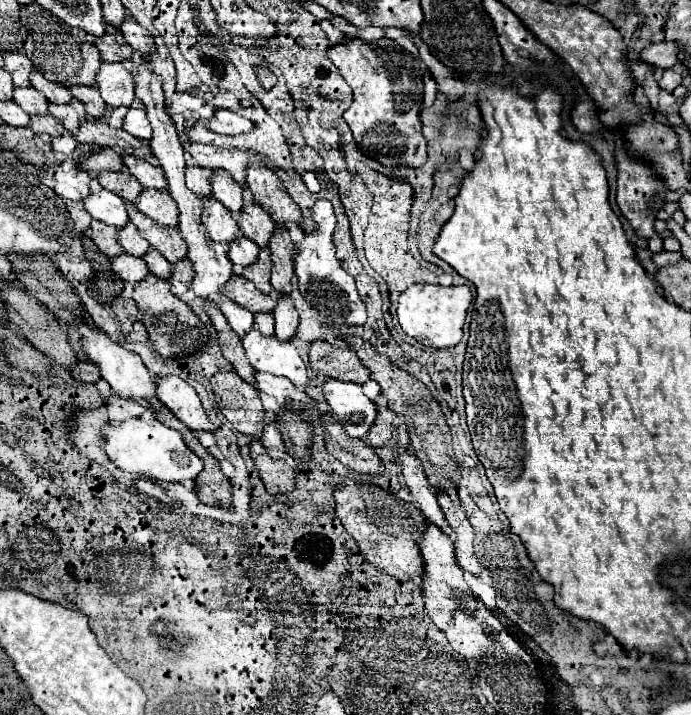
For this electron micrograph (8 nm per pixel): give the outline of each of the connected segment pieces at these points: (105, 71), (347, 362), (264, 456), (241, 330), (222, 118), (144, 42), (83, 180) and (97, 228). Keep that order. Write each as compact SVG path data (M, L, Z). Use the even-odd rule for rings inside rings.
M102 63L96 87L110 107L130 107L134 101L134 79L122 63Z
M314 341L310 345L310 367L326 379L332 377L360 385L370 379L370 371L354 353L344 351L328 341Z
M260 441L250 445L252 459L260 471L260 479L264 481L270 495L282 495L294 491L294 467L284 459L272 459Z
M226 299L226 301L220 305L220 311L224 313L224 317L228 319L230 327L232 327L240 337L244 337L244 335L252 329L254 315L252 315L248 309L240 307L238 303L232 303L232 301Z
M220 109L216 111L216 115L206 121L208 129L216 131L216 133L222 133L222 135L242 135L242 133L250 133L252 131L252 123L232 111L226 111L226 109Z
M126 17L126 19L124 19L124 23L122 23L122 27L120 27L120 33L124 35L126 43L128 43L134 51L138 51L142 57L148 59L150 55L156 53L154 37L152 37L144 27L140 27L132 17Z
M56 167L56 187L54 191L64 197L64 199L72 199L72 201L84 201L90 195L90 175L86 171L80 169L64 169L64 167Z
M92 221L92 239L98 245L98 249L104 255L108 255L110 259L124 253L124 249L116 241L116 231L118 231L116 227L110 227L110 225L100 223L100 221Z

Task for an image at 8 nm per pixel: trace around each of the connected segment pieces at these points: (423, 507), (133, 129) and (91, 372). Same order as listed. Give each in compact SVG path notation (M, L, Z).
M398 449L398 453L400 453L400 465L402 465L402 475L404 475L406 487L410 489L412 497L418 501L420 511L424 513L424 517L430 523L436 523L436 527L440 527L440 531L444 531L452 539L452 527L448 527L448 521L444 519L444 513L440 511L438 499L424 475L422 463L410 451Z
M128 109L122 129L126 133L130 133L132 137L138 137L138 139L150 139L152 137L152 127L148 123L146 111L142 111L142 109L140 111L138 109Z
M80 363L78 371L72 371L80 381L84 383L98 383L102 377L100 377L100 369L96 363Z

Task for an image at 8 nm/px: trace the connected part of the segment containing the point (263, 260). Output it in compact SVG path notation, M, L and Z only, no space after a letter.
M262 249L258 255L258 261L252 267L244 269L244 277L250 279L262 293L272 293L274 287L270 285L270 273L272 273L272 259L268 255L268 249Z

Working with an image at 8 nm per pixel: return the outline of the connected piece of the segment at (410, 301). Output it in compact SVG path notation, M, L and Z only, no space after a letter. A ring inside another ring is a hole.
M412 285L400 295L400 305L398 305L398 323L404 329L406 335L416 339L418 343L432 347L432 349L448 349L460 343L462 339L462 327L464 327L464 317L466 311L472 303L472 291L468 285L452 285L452 287L442 287L442 285Z

